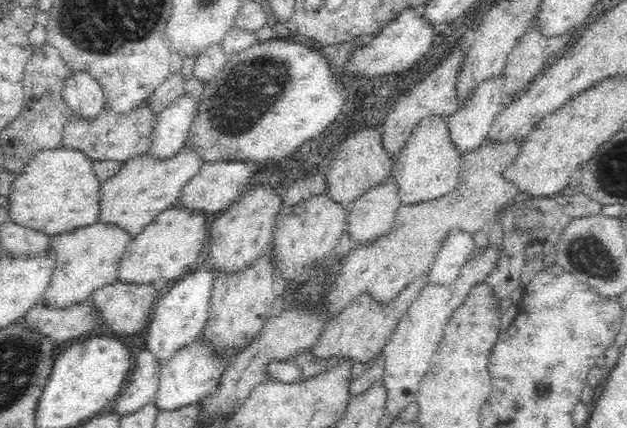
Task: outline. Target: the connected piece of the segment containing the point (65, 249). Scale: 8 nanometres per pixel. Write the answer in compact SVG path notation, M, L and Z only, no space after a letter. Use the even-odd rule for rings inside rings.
M97 223L52 236L46 252L52 261L49 281L36 305L44 305L48 309L67 309L86 303L89 294L97 288L115 283L115 268L129 239L119 228Z

